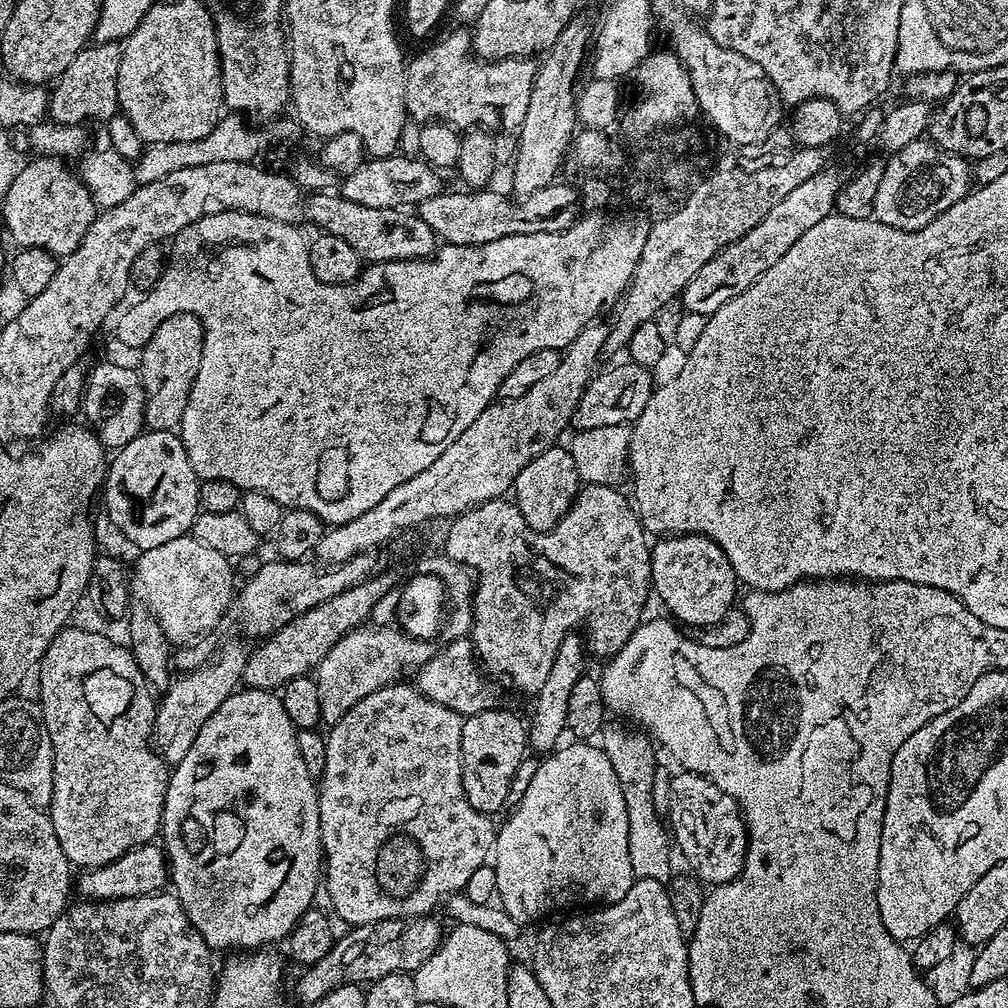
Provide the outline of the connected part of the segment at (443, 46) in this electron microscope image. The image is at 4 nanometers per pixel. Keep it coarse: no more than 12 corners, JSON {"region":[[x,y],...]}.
{"region":[[469,29],[404,73],[404,109],[457,130],[516,130],[537,65],[485,62]]}

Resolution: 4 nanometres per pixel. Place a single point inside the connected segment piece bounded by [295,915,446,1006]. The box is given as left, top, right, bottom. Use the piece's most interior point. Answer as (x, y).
(367, 952)

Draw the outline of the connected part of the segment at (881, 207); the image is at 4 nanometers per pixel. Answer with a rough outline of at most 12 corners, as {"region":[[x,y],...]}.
{"region":[[927,139],[887,157],[872,214],[913,232],[954,206],[972,164]]}

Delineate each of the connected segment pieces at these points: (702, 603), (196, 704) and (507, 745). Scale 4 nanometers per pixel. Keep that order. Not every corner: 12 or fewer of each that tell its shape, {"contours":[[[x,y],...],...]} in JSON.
{"contours":[[[709,536],[651,545],[651,587],[698,630],[737,603],[738,581]],[[217,647],[159,697],[154,748],[174,766],[241,687],[248,652]],[[489,706],[464,717],[462,782],[474,811],[507,802],[528,729]]]}

